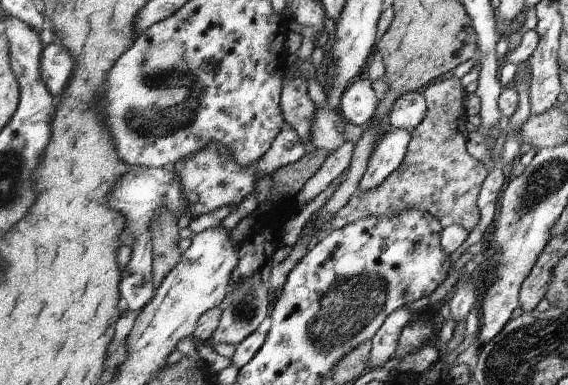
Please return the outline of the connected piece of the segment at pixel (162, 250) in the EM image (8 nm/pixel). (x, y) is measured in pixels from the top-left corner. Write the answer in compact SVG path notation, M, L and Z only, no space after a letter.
M161 209L156 223L153 223L153 247L154 247L154 284L161 285L161 281L169 271L172 271L176 263L181 259L179 249L180 224L175 215L169 209Z

